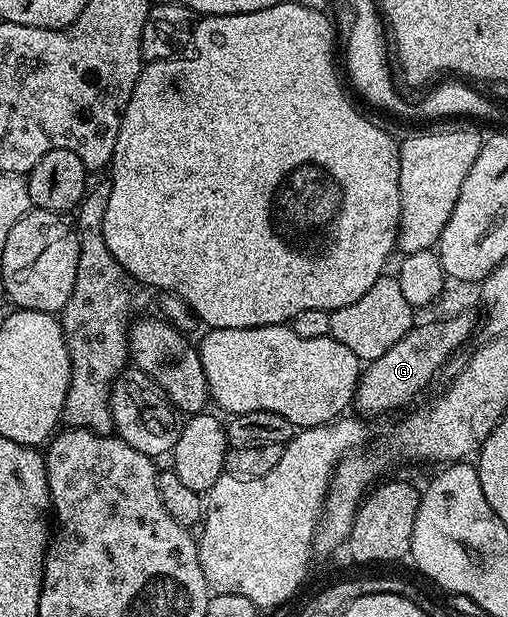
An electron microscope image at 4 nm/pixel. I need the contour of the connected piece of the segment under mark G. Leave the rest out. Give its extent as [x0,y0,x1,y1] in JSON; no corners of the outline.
[355,312,478,415]

